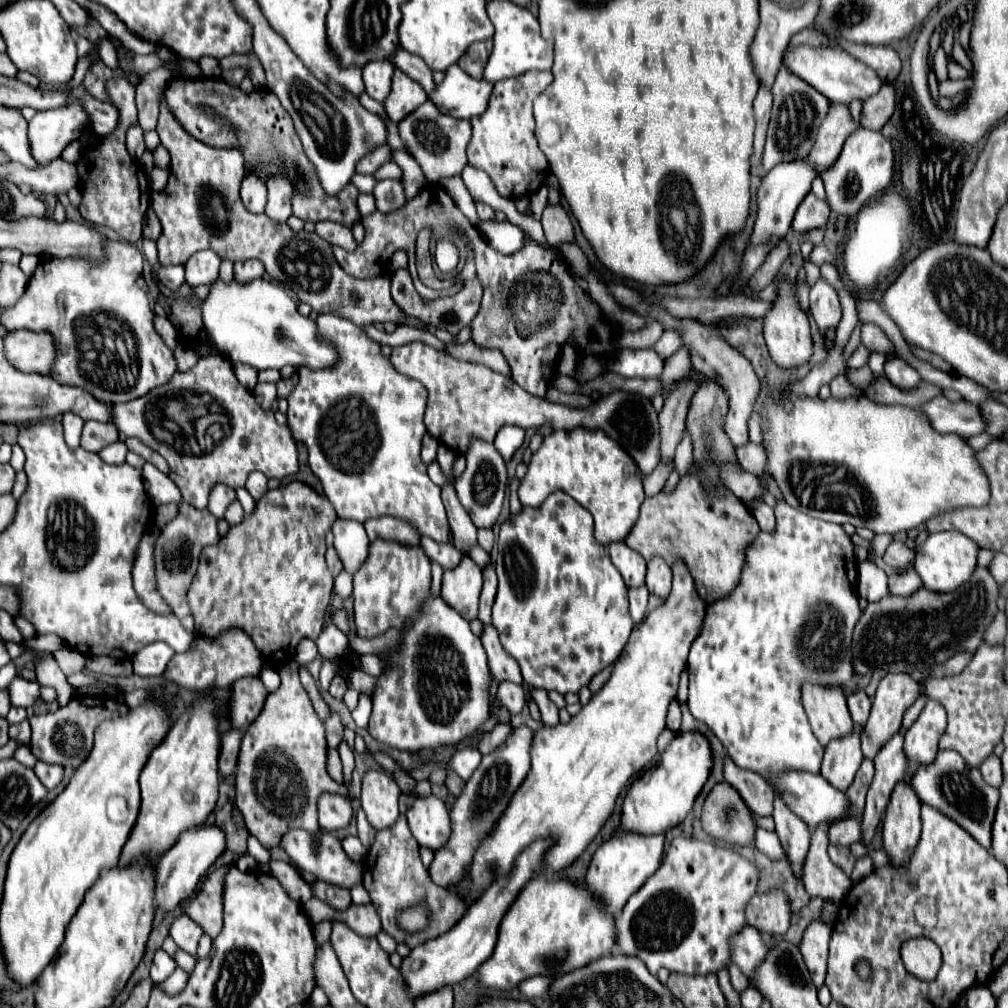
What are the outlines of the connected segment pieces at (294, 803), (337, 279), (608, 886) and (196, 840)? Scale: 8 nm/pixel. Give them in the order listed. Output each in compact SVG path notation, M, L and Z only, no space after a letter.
M289 663L287 669L279 671L281 685L277 691L267 695L265 707L259 717L247 727L241 739L239 763L237 763L237 809L243 815L245 827L251 835L259 839L259 843L269 851L281 843L281 837L291 829L303 829L307 833L317 831L317 797L325 791L333 791L337 795L349 795L345 785L335 783L327 773L327 741L325 741L325 725L317 717L301 681L297 663Z
M163 93L159 109L157 133L161 137L161 145L171 155L169 183L161 193L151 197L151 209L163 227L161 237L157 239L161 265L185 265L191 255L203 249L211 249L221 259L229 259L233 263L259 259L275 281L291 287L301 303L311 305L317 313L335 313L359 327L395 321L397 325L425 329L419 319L405 317L393 303L387 275L379 275L375 279L355 279L339 267L331 245L317 233L307 233L307 239L303 239L299 233L291 233L289 225L275 223L267 215L253 215L245 211L237 193L245 177L241 151L215 149L193 139L167 107Z
M615 831L595 851L589 871L585 875L585 883L591 891L595 891L603 899L609 913L617 915L625 907L627 899L659 869L663 849L665 849L665 835L663 833L641 835L635 831Z
M215 823L183 831L183 835L179 835L177 843L165 855L161 855L161 859L157 863L157 885L155 885L157 907L161 907L163 911L173 911L183 899L187 899L197 889L205 871L225 851L225 847L227 847L225 831Z

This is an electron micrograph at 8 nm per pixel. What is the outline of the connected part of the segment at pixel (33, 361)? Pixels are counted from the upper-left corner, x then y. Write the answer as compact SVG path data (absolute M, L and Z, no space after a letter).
M19 329L13 333L7 333L3 339L5 353L9 363L25 373L41 373L51 375L53 361L55 361L55 343L53 335L45 331L29 331Z

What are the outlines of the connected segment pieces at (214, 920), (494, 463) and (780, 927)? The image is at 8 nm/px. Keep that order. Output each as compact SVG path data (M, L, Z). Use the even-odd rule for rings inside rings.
M227 865L209 873L205 877L205 881L201 883L197 895L185 907L185 915L189 919L193 919L203 929L203 933L209 935L211 939L215 939L219 935L221 923L223 923L221 881L223 881L225 871L227 871Z
M475 439L471 443L465 457L467 457L467 469L455 481L457 499L477 529L481 529L481 527L491 529L495 525L499 513L501 513L501 505L503 505L503 497L505 497L505 487L507 487L505 463L503 463L501 455L495 451L493 443L485 443L479 439Z
M771 891L771 893L757 893L745 909L747 925L755 927L757 931L771 933L773 937L781 937L789 929L789 901L783 891Z

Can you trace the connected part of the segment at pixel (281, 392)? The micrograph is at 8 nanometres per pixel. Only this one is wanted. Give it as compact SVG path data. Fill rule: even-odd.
M293 375L289 379L281 379L277 383L277 399L287 399L291 395L291 391L295 389L295 385L297 385L297 375Z

